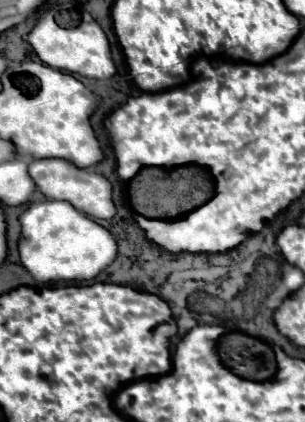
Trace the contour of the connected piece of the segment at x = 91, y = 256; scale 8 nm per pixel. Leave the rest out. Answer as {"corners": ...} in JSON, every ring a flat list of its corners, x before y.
{"corners":[[40,201,18,217,22,233,18,239,20,263,38,281,88,281,94,279,116,257,114,237,90,217,76,211,68,201]]}

